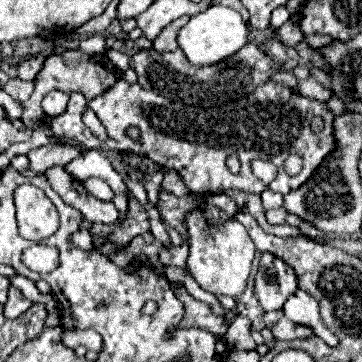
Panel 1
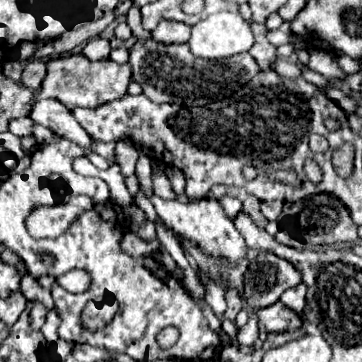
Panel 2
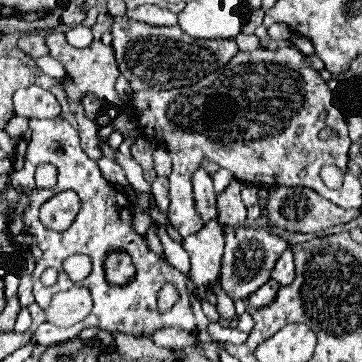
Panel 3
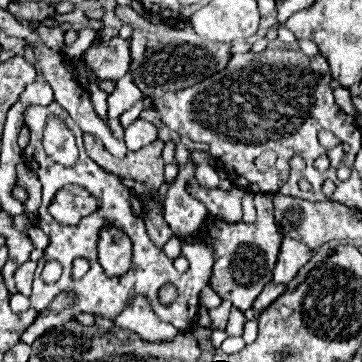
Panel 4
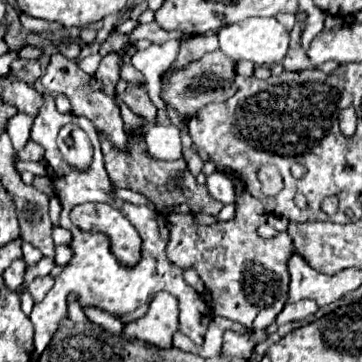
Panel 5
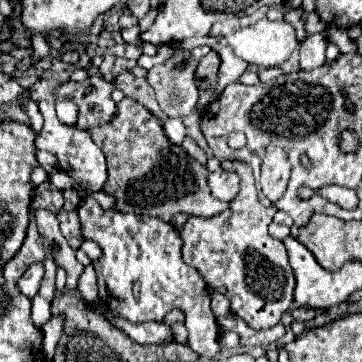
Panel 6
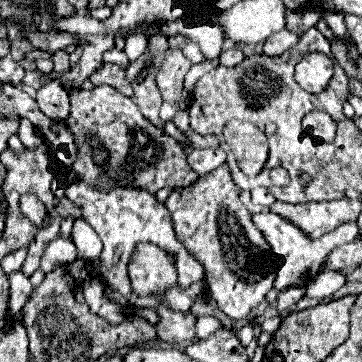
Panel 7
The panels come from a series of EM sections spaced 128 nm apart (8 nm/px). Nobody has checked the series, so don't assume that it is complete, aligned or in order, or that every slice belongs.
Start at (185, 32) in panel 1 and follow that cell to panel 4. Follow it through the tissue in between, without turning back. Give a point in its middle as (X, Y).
(231, 16)

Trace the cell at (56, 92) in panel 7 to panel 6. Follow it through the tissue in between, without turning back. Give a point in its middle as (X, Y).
(67, 112)

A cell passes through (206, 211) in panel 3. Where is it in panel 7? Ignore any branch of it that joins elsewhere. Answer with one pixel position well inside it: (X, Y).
(204, 162)

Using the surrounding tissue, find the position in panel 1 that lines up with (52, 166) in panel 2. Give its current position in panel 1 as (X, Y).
(56, 169)

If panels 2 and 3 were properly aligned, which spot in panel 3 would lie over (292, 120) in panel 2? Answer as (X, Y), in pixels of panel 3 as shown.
(279, 104)

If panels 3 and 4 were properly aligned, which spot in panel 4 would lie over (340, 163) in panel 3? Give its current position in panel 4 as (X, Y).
(344, 172)

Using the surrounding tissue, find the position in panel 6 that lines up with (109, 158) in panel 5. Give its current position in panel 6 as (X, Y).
(111, 164)

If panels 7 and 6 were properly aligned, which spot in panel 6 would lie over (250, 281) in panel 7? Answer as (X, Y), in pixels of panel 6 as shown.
(269, 298)

